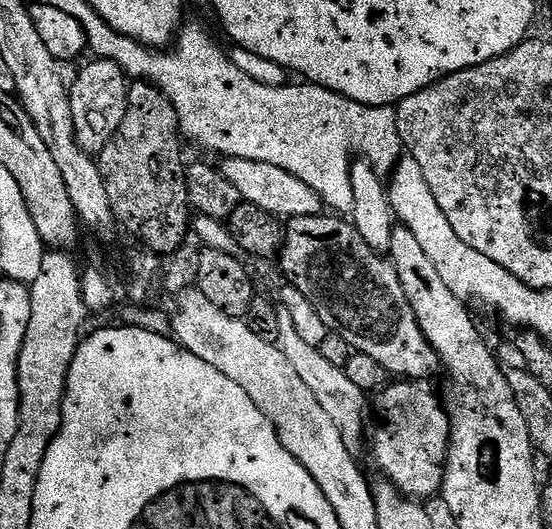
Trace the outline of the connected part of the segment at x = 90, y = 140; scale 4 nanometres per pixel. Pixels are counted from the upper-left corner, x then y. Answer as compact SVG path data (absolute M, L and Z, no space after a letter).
M101 59L90 62L78 73L78 78L69 86L71 115L74 117L75 137L78 145L88 154L97 155L116 135L116 127L126 114L126 94L128 78L125 71L116 63Z

